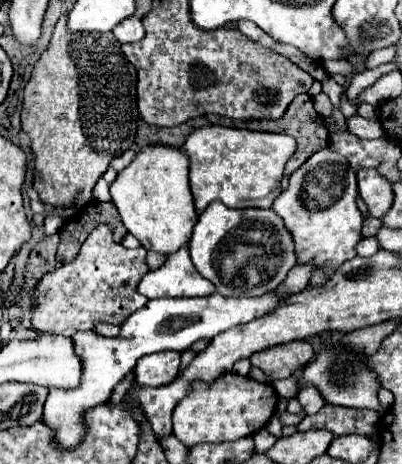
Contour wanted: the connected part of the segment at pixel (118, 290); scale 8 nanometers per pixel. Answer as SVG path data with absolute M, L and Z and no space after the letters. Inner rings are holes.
M100 224L88 234L72 262L58 266L38 280L32 292L32 328L42 334L74 336L76 332L96 332L98 322L122 326L122 320L126 320L130 312L144 308L148 302L148 298L136 290L138 282L148 272L146 250L124 248L122 244L114 242L112 228L108 224Z

